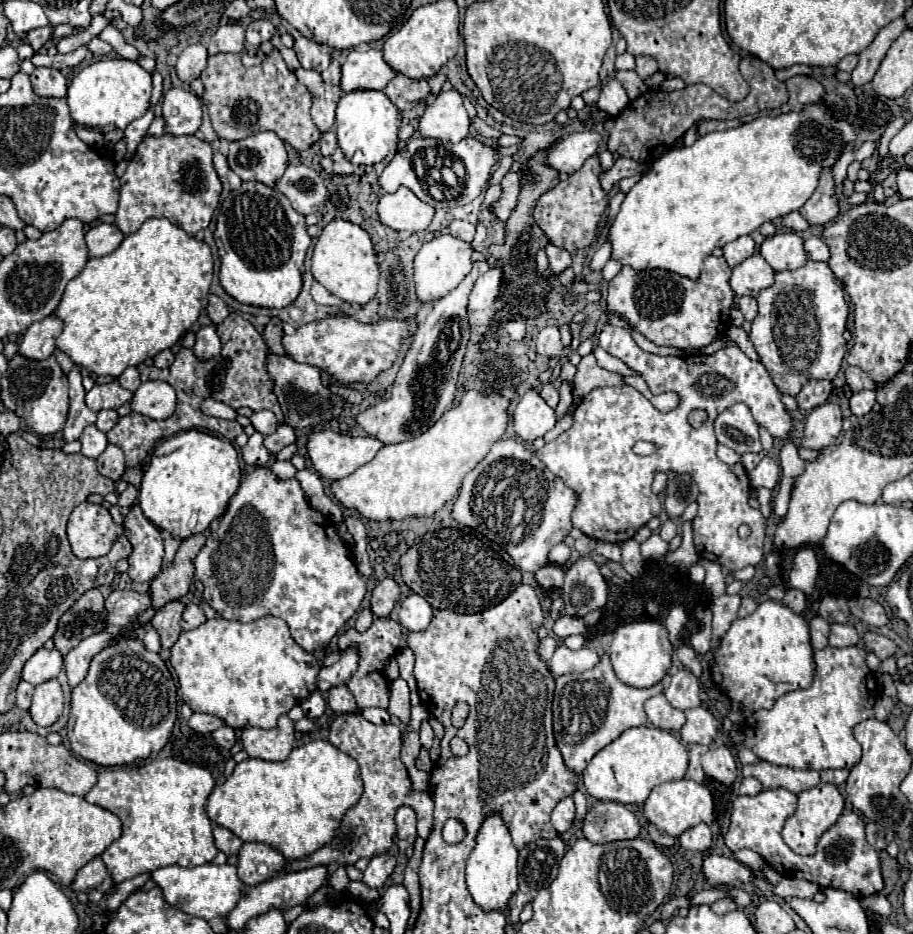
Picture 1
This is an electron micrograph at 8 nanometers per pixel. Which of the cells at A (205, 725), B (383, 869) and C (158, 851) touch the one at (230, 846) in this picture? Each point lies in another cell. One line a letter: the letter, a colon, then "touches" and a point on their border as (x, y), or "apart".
A: apart
B: apart
C: touches (213, 838)

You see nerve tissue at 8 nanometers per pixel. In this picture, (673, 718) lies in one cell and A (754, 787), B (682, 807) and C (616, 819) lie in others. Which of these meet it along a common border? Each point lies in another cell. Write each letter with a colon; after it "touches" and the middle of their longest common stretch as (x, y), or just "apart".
A: apart
B: apart
C: apart

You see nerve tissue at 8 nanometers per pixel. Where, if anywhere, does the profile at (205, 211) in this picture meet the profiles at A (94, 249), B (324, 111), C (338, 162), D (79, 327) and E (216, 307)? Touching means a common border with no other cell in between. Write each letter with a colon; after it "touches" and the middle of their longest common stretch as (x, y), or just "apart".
A: touches (118, 228)
B: apart
C: apart
D: touches (169, 221)
E: apart

